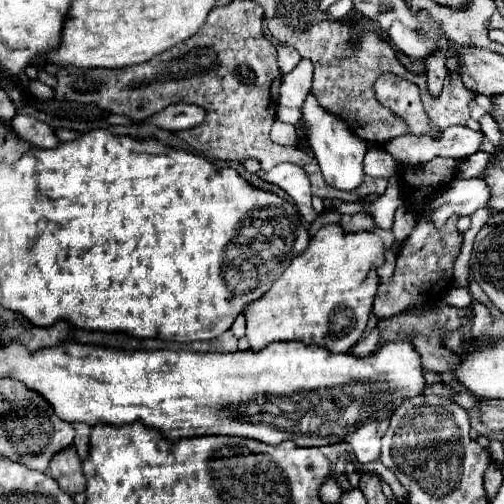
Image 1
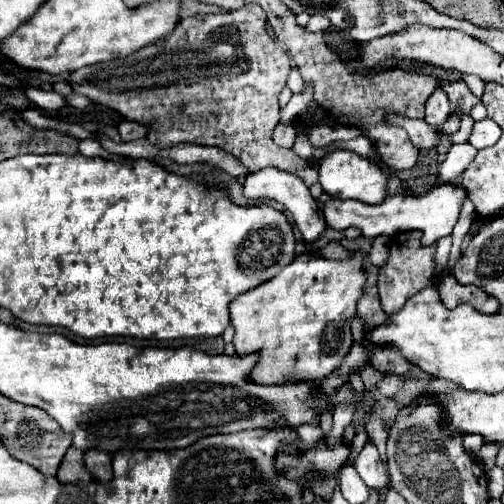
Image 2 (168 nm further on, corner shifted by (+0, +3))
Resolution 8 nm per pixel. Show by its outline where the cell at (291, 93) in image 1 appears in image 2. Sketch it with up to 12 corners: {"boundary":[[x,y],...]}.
{"boundary":[[312,88],[290,98],[282,108],[280,124],[292,124],[308,108]]}

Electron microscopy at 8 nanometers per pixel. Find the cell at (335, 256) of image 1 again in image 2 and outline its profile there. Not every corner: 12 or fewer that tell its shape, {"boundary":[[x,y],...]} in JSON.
{"boundary":[[362,252],[296,256],[230,302],[254,384],[320,382],[352,346]]}

